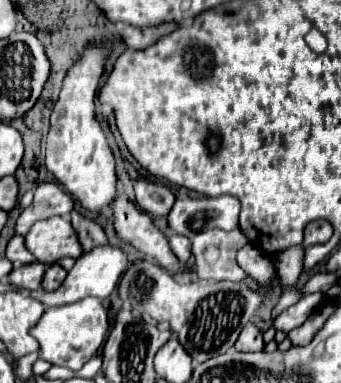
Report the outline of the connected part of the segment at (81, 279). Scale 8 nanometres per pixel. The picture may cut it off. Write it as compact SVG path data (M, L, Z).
M112 244L96 246L96 248L92 248L90 252L84 252L84 254L76 260L74 268L68 272L68 276L66 276L64 284L60 286L60 290L56 290L56 292L44 292L44 290L40 288L40 290L26 292L26 294L32 296L32 298L36 298L36 300L40 300L40 302L44 302L46 308L70 304L70 302L78 302L78 300L88 298L88 296L94 296L94 298L104 300L104 298L108 298L108 296L118 288L122 274L128 270L128 264L130 264L130 260L128 260L128 256L126 256L120 248L116 248L116 246L112 246Z

